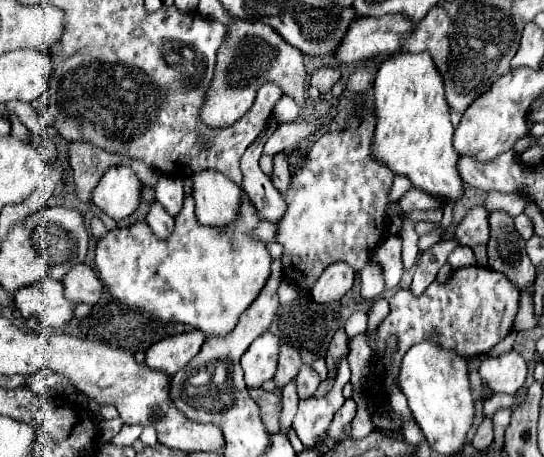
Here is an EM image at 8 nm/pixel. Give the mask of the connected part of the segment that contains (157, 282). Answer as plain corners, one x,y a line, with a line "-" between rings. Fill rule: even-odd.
185,196
183,210
175,216
175,230
167,240
157,240
147,222
135,222
125,228
109,230
103,238
97,240
93,258
95,270
99,272
103,290
115,302
135,306
159,322
189,324
201,330
207,338
227,336
237,324
237,318
247,310
247,306
267,284
273,260
267,246
253,236
253,230
257,228
261,218
257,218
257,210
253,210
253,204
247,196
245,202
241,202
241,214
237,214
237,222
233,226
201,226
195,218
193,208
193,198

